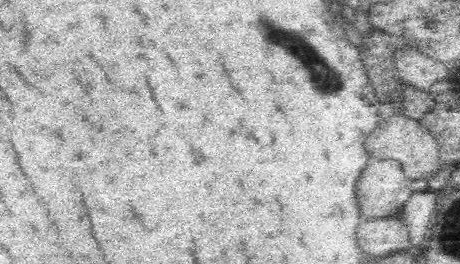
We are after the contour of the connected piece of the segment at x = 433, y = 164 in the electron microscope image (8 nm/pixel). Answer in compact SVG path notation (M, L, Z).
M395 114L385 119L380 119L377 128L365 142L365 150L375 160L395 160L403 164L403 172L407 178L413 180L428 180L431 175L439 171L440 164L437 141L427 129L421 128L419 120L409 120L401 114Z

